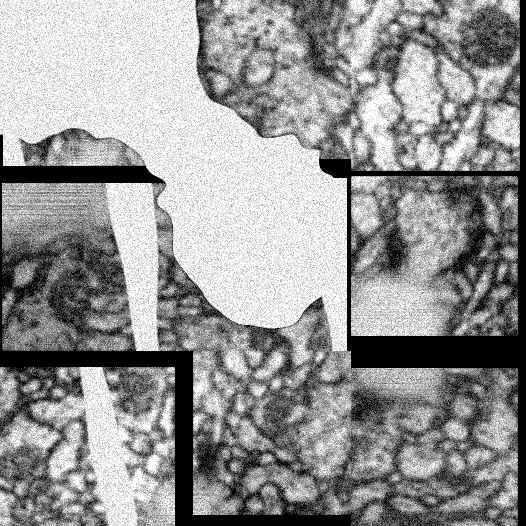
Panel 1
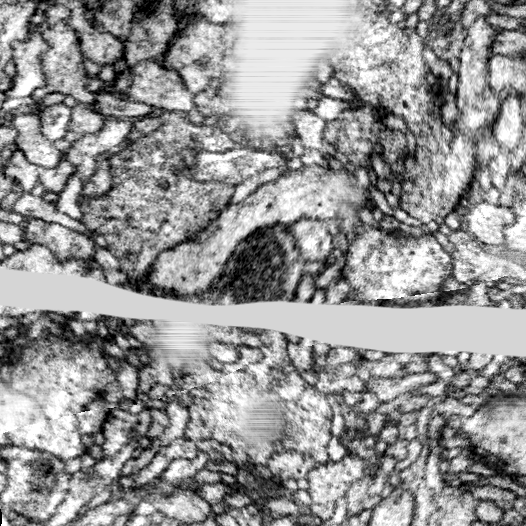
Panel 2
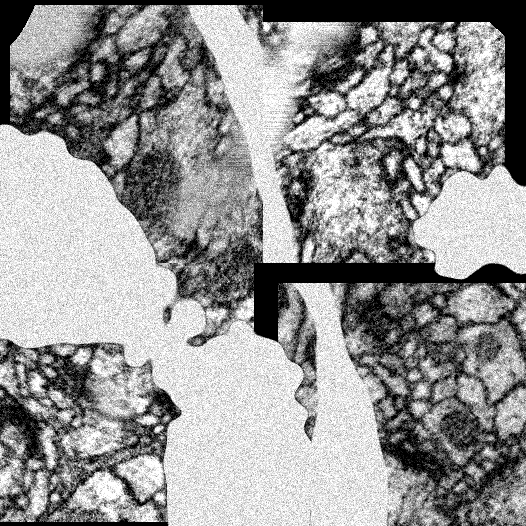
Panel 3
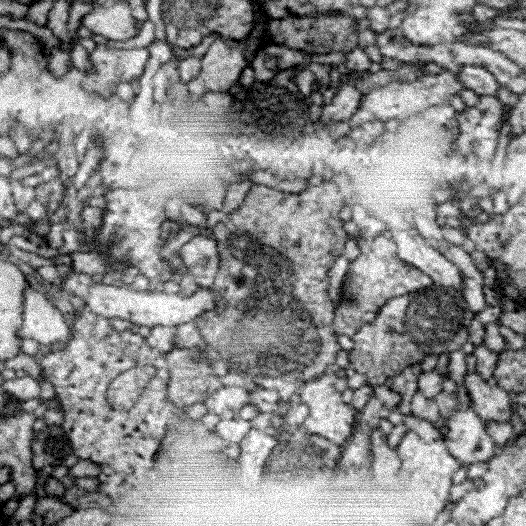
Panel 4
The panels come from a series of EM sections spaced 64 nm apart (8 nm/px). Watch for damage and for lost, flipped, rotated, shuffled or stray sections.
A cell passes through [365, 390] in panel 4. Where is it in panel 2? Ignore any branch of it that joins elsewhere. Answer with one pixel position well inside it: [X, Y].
[147, 125]

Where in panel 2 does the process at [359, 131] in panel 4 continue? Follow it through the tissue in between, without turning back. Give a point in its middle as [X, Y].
[160, 419]

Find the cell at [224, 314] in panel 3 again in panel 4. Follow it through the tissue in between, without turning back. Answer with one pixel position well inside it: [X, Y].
[200, 255]

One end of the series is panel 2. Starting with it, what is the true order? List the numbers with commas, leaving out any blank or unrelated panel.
2, 3, 1, 4

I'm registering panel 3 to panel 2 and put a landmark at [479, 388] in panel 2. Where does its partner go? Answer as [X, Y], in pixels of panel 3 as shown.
[5, 361]

